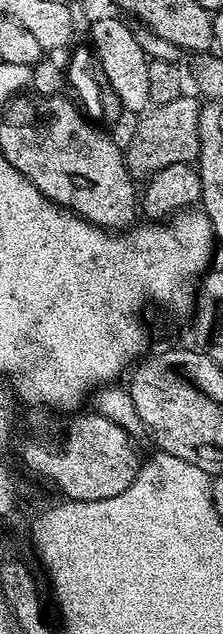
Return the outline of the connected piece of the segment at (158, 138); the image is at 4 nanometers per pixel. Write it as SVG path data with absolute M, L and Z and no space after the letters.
M183 94L176 98L176 102L164 102L137 117L138 125L135 126L130 141L124 144L124 163L131 176L149 178L168 166L194 164L197 161L200 150L200 100L197 95L194 96Z

